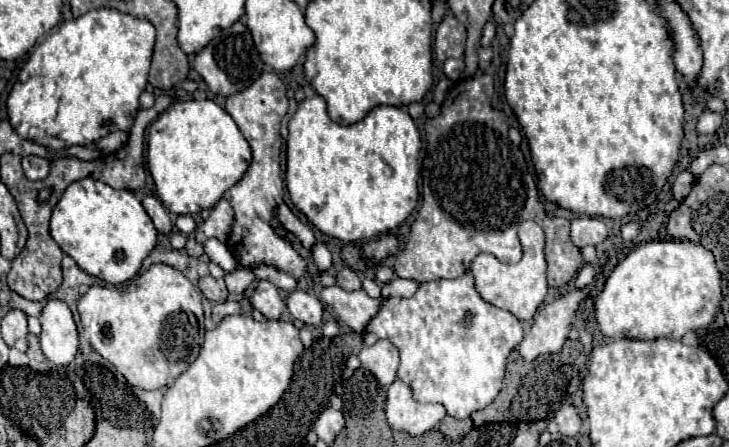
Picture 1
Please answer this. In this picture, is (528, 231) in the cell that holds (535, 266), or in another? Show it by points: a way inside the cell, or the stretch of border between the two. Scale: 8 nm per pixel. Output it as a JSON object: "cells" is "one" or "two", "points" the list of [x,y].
{"cells":"one","points":[[538,259]]}

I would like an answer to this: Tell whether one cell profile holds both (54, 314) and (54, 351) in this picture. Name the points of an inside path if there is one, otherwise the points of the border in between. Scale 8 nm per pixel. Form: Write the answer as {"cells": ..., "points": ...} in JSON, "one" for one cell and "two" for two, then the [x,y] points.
{"cells":"one","points":[[55,328],[55,351]]}

